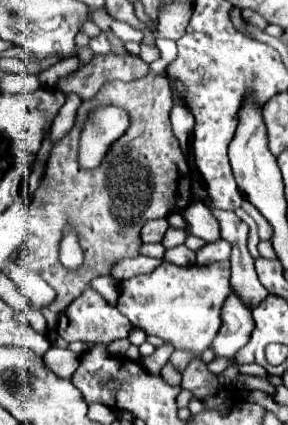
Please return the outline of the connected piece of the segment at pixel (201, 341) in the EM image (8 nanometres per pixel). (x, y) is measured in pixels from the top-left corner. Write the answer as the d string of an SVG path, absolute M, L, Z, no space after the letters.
M162 260L150 274L138 274L120 282L120 296L116 308L130 320L134 328L144 330L148 336L158 336L172 342L174 348L186 348L196 354L190 366L182 372L182 388L190 390L196 398L204 400L218 390L218 378L208 372L200 354L212 344L220 330L220 308L230 292L230 262L214 262L208 266L176 266Z

